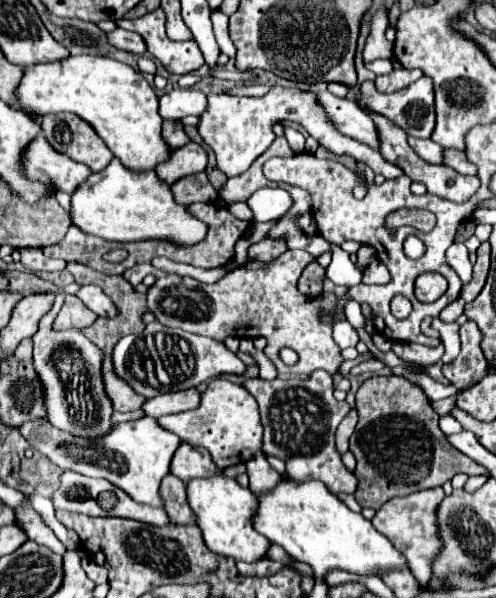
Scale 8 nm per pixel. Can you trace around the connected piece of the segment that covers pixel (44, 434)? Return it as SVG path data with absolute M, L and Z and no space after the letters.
M148 416L114 424L108 434L92 440L74 438L68 432L60 432L48 420L26 422L24 426L20 426L20 434L34 450L44 454L62 470L74 470L84 476L106 478L114 486L122 488L136 502L158 508L162 506L162 498L158 494L160 482L170 472L170 460L174 456L174 450L180 446L180 438L174 432L162 428L156 418Z

